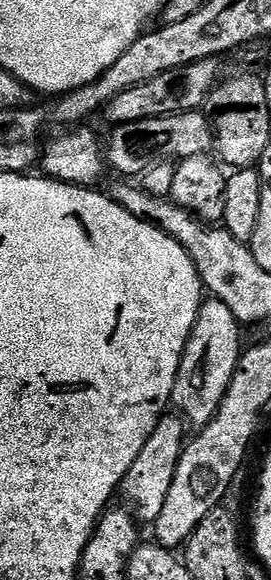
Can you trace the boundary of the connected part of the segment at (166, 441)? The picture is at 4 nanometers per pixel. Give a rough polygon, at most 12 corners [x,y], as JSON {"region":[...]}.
{"region":[[163,415],[121,494],[139,524],[164,509],[188,442],[187,424]]}

